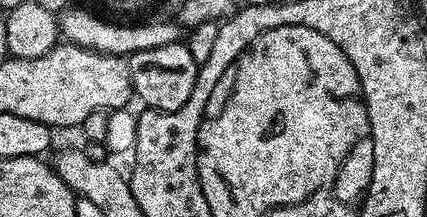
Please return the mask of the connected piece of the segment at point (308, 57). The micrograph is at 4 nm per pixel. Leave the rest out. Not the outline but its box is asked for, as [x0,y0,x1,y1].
[202,20,382,196]

